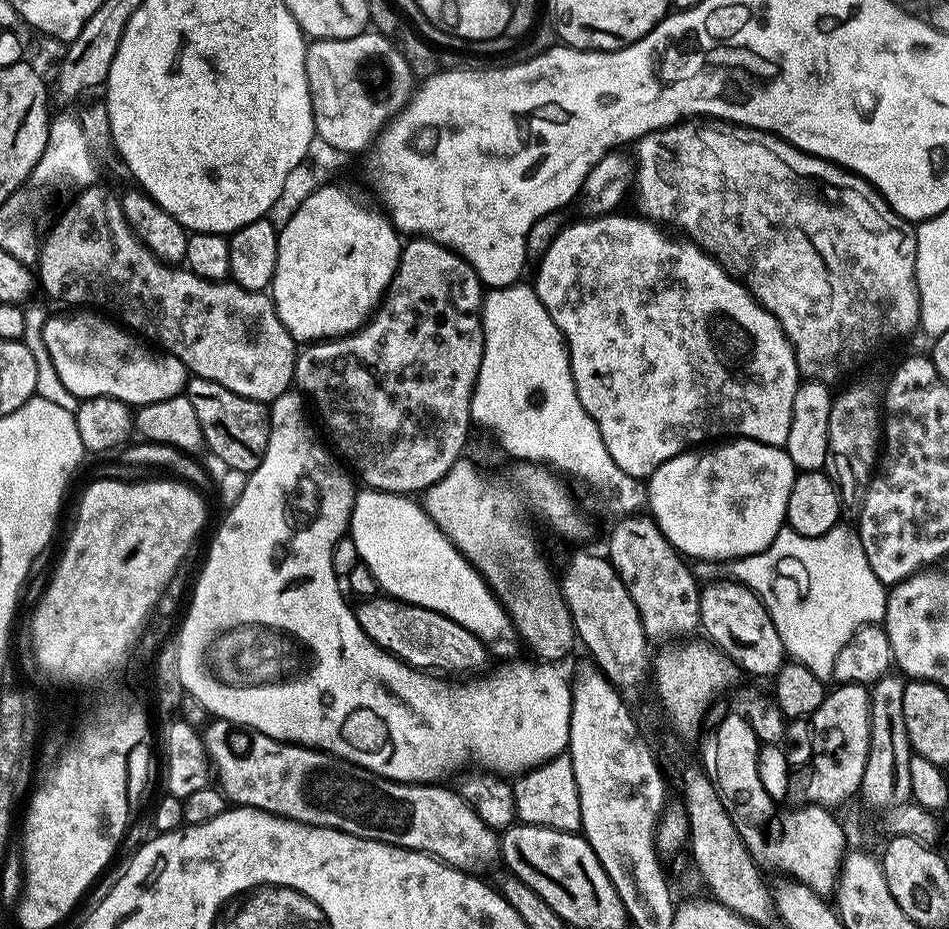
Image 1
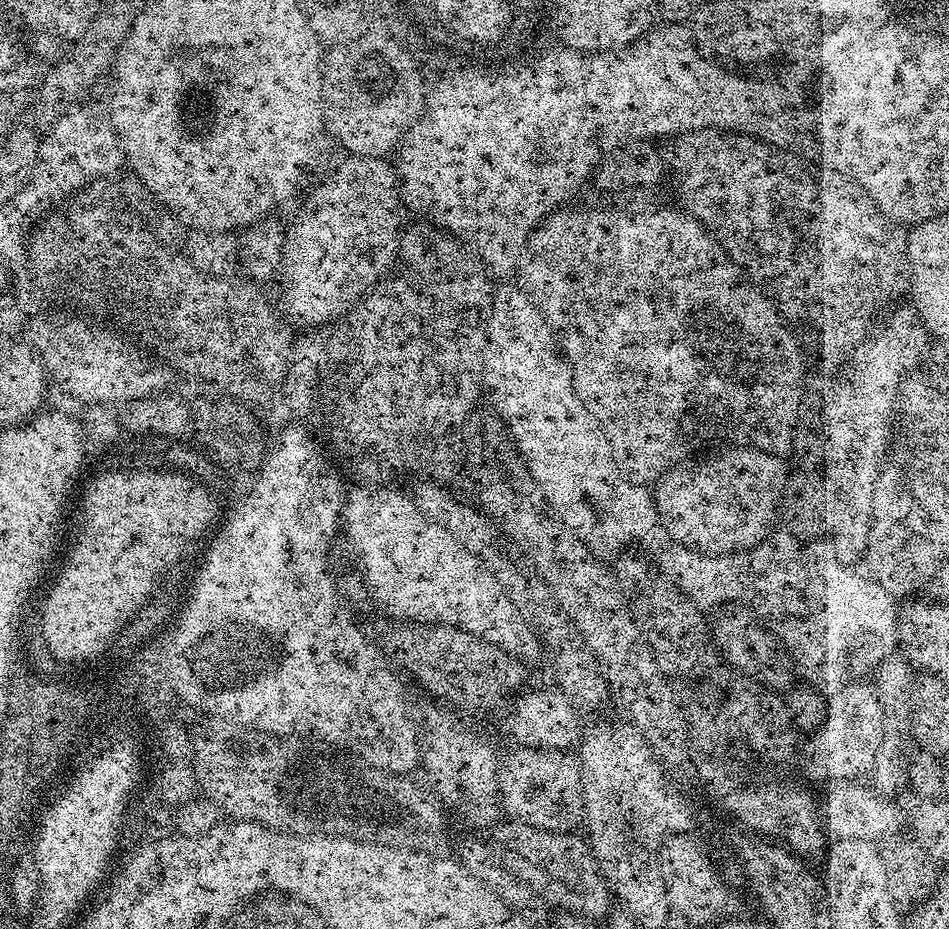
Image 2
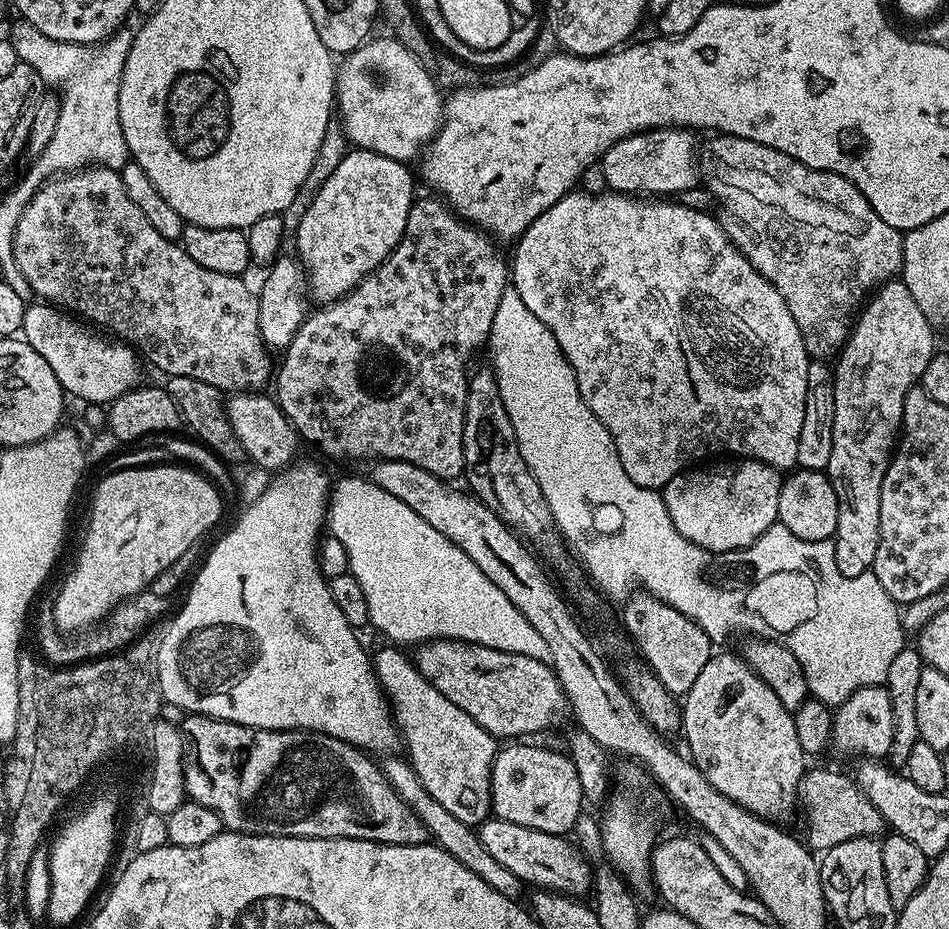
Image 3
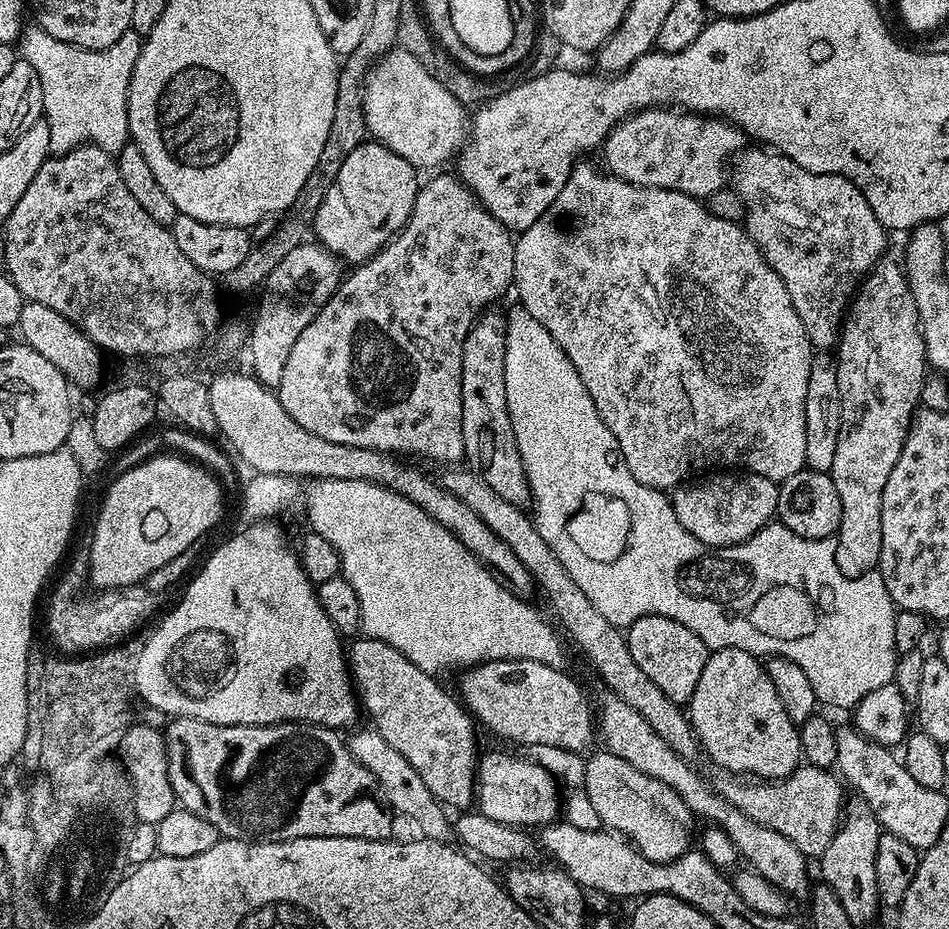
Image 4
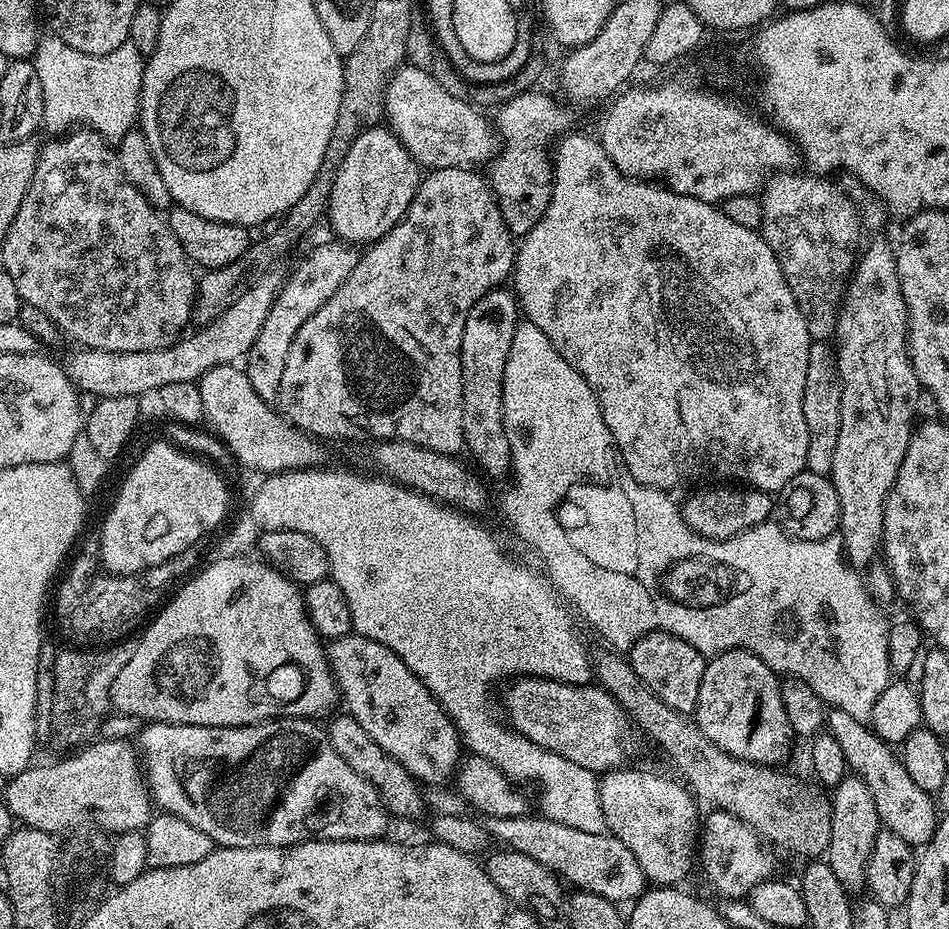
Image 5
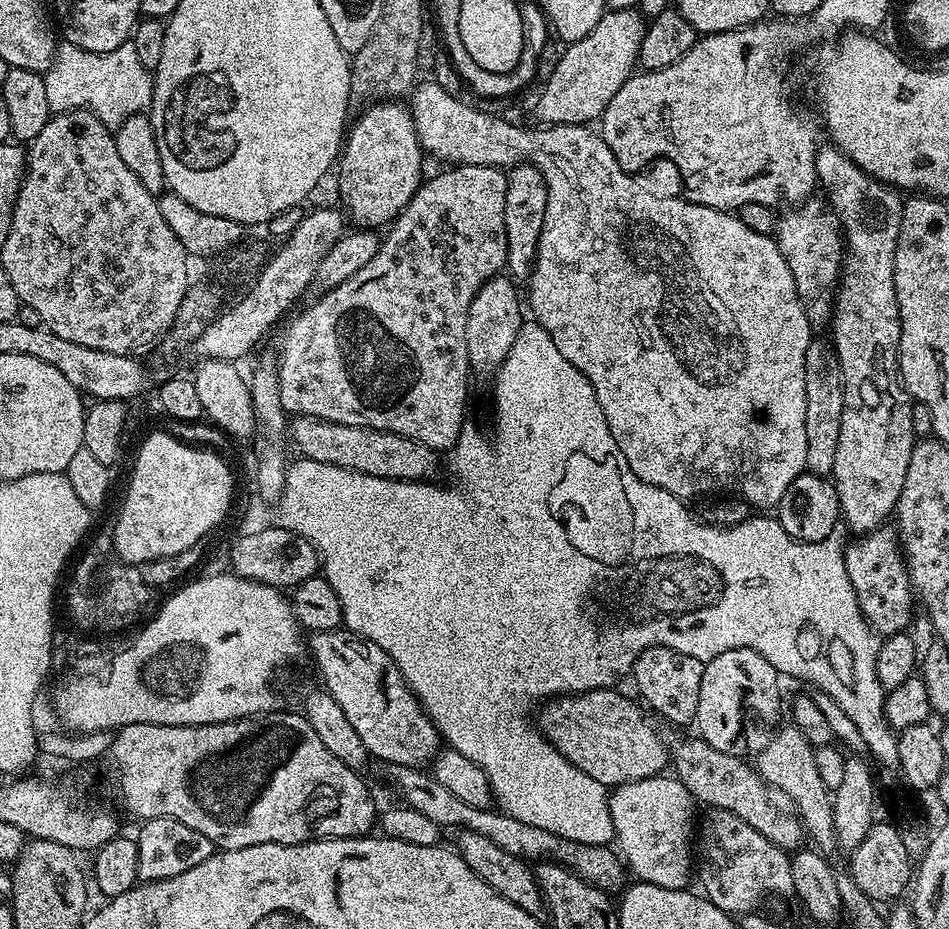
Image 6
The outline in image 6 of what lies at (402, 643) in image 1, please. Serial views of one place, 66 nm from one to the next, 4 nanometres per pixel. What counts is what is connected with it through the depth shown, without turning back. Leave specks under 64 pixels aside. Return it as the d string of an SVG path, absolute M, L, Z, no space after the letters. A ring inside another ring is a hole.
M615 687L595 688L589 692L557 696L549 699L539 709L539 712L541 711L540 720L538 712L540 732L546 740L551 742L554 750L558 750L558 754L562 754L562 758L566 758L566 762L578 766L578 770L582 770L582 774L590 774L590 778L594 778L594 782L603 784L608 790L616 789L620 784L659 776L667 769L664 767L667 764L669 767L670 764L670 748L664 745L659 730L652 725L653 717L635 699L632 701L630 697L623 696L622 693L616 691Z

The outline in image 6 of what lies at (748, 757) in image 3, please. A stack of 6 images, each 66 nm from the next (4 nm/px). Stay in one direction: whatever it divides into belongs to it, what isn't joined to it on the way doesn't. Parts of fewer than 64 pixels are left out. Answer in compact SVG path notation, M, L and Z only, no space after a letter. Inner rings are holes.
M749 648L726 650L726 654L718 654L718 658L707 661L702 674L702 690L698 690L698 710L694 721L694 728L700 731L697 732L699 739L714 746L714 750L728 752L737 747L737 736L752 738L758 735L760 728L756 724L771 729L777 723L776 715L780 712L780 683L782 677L774 670L774 666L770 666L770 662L762 658L762 654Z

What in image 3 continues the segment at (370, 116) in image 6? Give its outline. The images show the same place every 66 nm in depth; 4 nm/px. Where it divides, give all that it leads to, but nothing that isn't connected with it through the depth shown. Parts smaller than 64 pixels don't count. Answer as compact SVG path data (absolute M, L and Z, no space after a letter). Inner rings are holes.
M353 147L316 191L294 233L294 252L304 266L308 291L317 305L342 299L398 246L414 203L408 168L403 160Z

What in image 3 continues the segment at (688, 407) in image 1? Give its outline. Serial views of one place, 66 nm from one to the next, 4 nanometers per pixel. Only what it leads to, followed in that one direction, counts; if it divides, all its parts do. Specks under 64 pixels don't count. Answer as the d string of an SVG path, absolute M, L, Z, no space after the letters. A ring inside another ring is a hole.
M611 190L595 196L592 192L580 191L567 192L518 237L512 260L510 256L510 284L518 290L528 309L554 334L562 354L576 371L578 390L586 406L590 406L594 418L606 426L618 458L622 458L622 470L630 474L630 482L638 482L638 486L643 488L663 490L670 478L681 475L686 466L703 461L700 460L703 456L716 456L719 452L729 452L732 458L761 460L777 470L795 469L802 417L806 414L806 374L810 357L802 342L802 330L798 330L798 322L794 322L794 314L790 314L782 294L778 294L772 283L750 266L734 242L730 242L715 215L699 212L668 198L637 198Z

